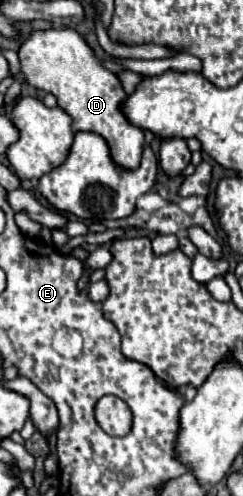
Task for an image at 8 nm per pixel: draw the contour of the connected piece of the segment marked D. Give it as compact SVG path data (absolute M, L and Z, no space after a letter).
M73 28L31 32L31 36L19 48L19 60L25 80L35 88L51 92L59 100L59 108L73 118L73 130L99 134L107 142L111 158L117 166L127 170L135 170L139 166L145 140L143 130L127 122L127 118L121 114L121 102L127 94L123 92L119 78L105 70L93 56L79 32Z

